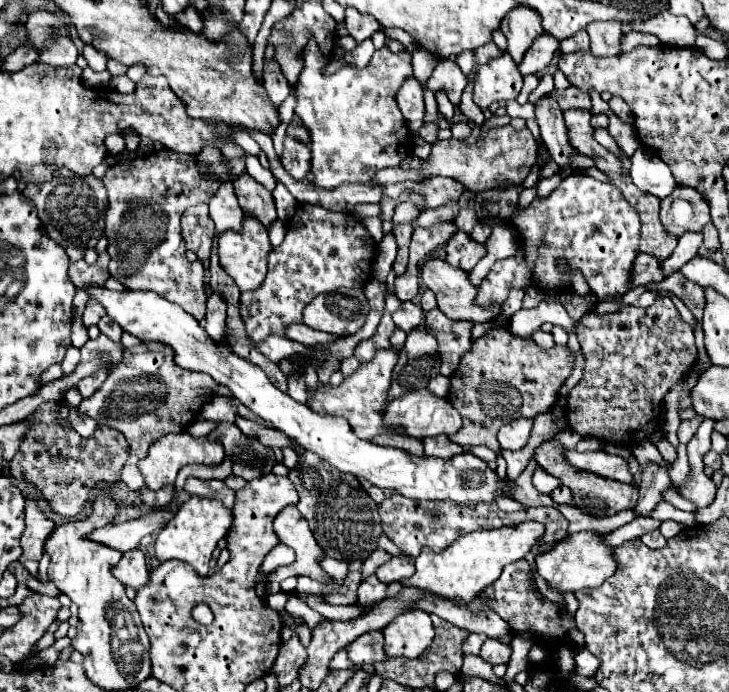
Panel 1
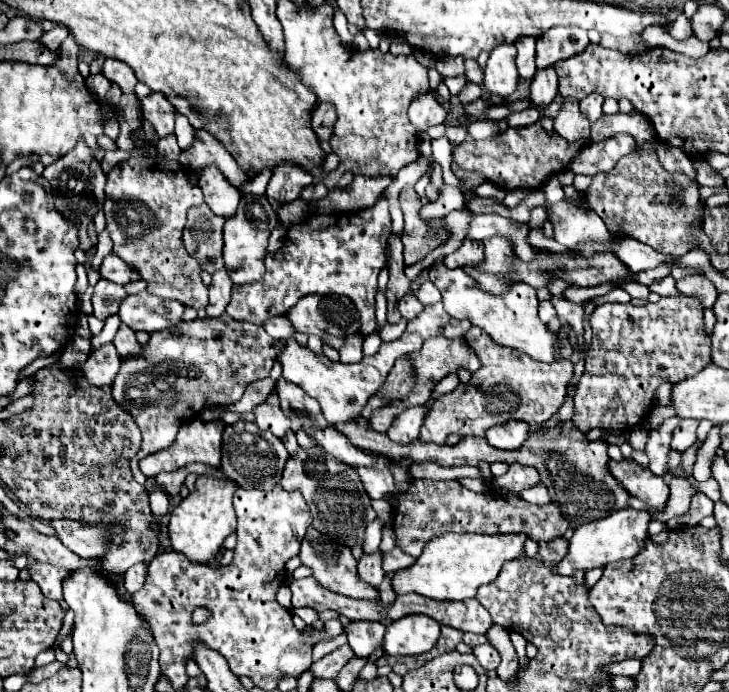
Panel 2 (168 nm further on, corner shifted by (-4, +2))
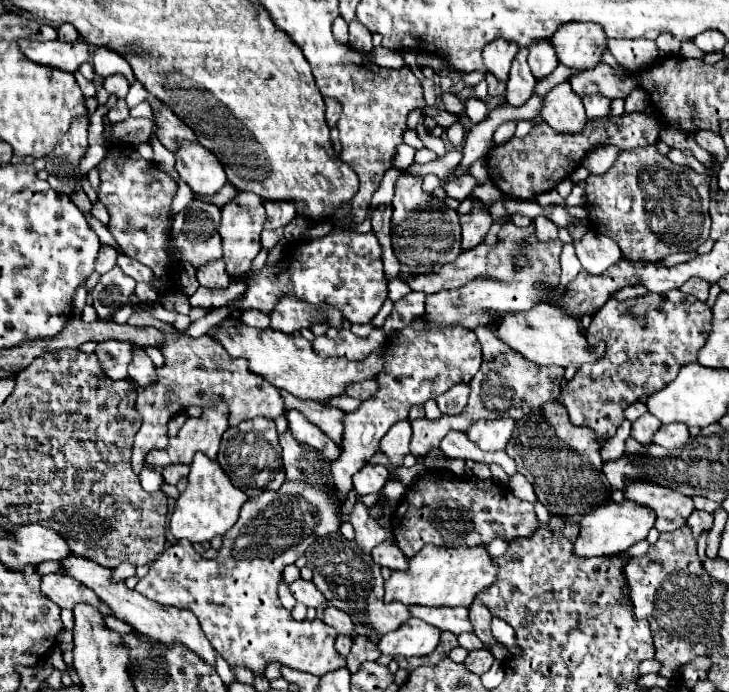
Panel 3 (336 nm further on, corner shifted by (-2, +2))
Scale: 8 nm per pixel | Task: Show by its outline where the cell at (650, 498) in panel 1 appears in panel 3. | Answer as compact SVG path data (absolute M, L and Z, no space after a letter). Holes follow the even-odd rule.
M644 413L640 419L636 419L634 423L632 423L632 431L630 431L630 435L638 441L638 443L650 443L652 441L652 435L656 433L656 429L660 427L662 423L654 417L654 415L650 415L650 413Z

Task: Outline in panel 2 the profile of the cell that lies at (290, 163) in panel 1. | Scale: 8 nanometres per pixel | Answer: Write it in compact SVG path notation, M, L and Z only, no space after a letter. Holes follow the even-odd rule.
M284 161L274 169L274 175L266 189L266 197L270 199L272 207L278 209L282 203L298 199L300 191L306 185L310 185L312 181L314 181L314 177L304 167Z

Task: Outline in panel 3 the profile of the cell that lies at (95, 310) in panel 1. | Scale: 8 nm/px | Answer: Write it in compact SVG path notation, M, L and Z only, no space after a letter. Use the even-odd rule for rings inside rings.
M118 265L104 273L100 283L92 291L92 305L96 307L100 319L112 315L118 307L128 303L128 297L134 293L134 287L136 281L124 275Z

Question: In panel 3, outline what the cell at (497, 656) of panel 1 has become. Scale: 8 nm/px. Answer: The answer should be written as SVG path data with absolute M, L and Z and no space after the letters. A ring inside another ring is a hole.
M486 649L472 651L472 653L466 657L466 661L464 661L466 669L472 671L472 673L476 673L476 675L484 675L484 673L490 669L492 663L494 663L494 657L492 657Z

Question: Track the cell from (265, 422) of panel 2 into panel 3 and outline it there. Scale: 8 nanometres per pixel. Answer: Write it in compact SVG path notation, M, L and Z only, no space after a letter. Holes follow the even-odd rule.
M166 335L166 345L162 349L162 355L166 357L164 367L160 367L160 379L152 387L138 387L138 401L136 409L142 415L142 426L134 437L131 456L132 469L140 473L146 455L152 449L164 449L168 445L168 421L186 411L188 407L204 407L206 403L228 403L230 413L228 421L230 425L238 425L242 421L254 419L258 415L264 417L278 417L284 413L284 399L272 383L266 379L260 379L258 375L252 375L248 371L248 365L244 359L230 357L212 337L202 335L198 339L180 335Z

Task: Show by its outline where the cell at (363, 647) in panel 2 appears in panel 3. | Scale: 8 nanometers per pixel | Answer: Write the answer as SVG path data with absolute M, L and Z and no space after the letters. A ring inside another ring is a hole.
M328 605L324 609L324 615L322 615L322 621L330 627L334 627L338 633L352 633L354 635L354 623L352 619L348 619L348 613L340 611L340 609L334 609L332 605Z

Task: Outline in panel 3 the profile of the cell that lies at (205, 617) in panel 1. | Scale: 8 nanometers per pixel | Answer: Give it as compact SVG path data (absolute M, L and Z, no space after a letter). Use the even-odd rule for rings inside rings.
M70 557L70 559L62 559L64 563L64 571L66 575L78 579L80 583L84 583L88 589L92 589L104 603L108 603L108 607L114 611L114 615L122 621L128 621L138 633L148 635L152 639L160 639L162 643L172 643L172 641L180 641L184 643L190 651L194 651L196 655L200 655L206 663L216 663L216 649L208 643L196 615L192 615L192 611L186 609L176 609L176 607L166 607L166 605L158 605L150 599L146 599L144 595L140 595L138 591L130 591L126 589L124 583L112 583L108 579L108 569L100 567L98 563L92 563L90 559L84 557Z

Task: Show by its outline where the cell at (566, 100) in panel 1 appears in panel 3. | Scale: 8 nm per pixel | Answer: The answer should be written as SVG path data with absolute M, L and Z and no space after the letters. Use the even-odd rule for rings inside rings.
M584 95L582 101L584 101L584 107L586 107L588 119L610 115L610 103L612 103L612 99L608 99L604 95Z

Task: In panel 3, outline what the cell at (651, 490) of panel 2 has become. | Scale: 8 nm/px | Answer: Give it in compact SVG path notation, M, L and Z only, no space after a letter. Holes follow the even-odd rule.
M646 481L626 483L624 497L652 507L658 515L656 529L660 533L676 531L678 527L686 525L686 519L696 509L694 501L690 497L686 497L674 489L656 487L654 483L646 483Z

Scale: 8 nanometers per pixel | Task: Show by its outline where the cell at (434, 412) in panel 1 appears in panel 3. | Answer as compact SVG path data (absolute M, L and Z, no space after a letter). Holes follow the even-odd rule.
M410 421L396 423L396 427L392 427L392 431L388 431L388 435L380 441L380 451L388 457L392 467L402 465L402 459L408 455L408 443L412 437L410 429Z

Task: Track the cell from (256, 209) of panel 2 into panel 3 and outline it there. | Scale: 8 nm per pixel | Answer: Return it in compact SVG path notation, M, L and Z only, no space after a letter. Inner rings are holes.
M238 193L232 201L228 201L222 209L222 221L220 221L220 237L224 247L224 261L226 271L232 277L244 277L254 261L254 257L260 253L260 233L264 225L264 205L254 203L252 193Z

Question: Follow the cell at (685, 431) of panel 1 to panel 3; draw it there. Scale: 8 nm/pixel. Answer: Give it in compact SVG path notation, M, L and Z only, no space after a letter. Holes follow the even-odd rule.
M668 423L668 425L660 425L660 429L652 437L652 441L666 449L680 449L688 443L688 437L690 435L688 435L688 429L684 427L684 423Z

